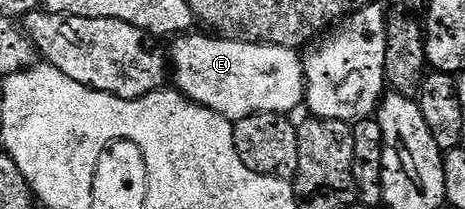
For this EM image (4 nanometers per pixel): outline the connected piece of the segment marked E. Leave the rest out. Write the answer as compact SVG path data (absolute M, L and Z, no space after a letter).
M187 33L173 40L172 79L178 82L177 90L186 98L231 121L249 115L289 116L290 111L303 106L306 74L302 68L303 56L295 48L194 34Z

